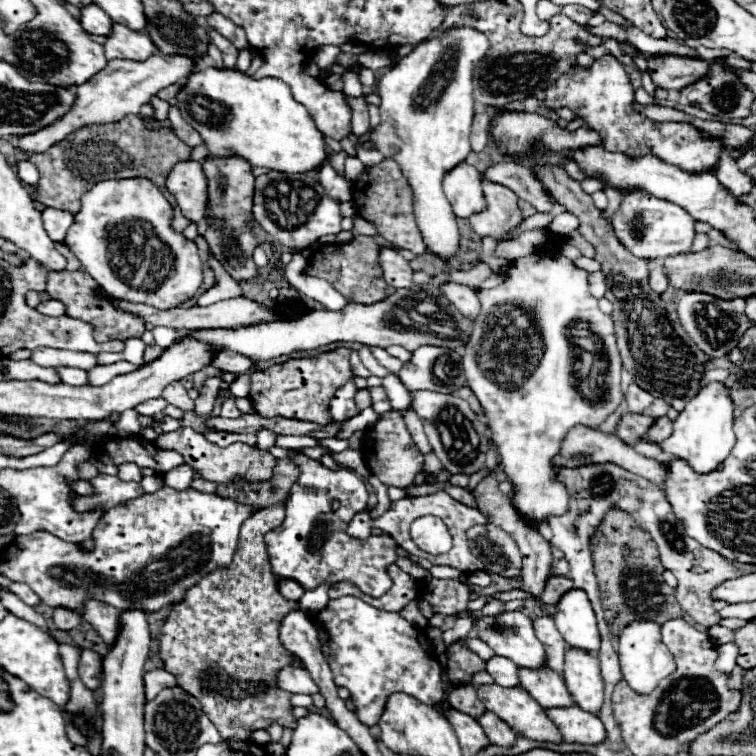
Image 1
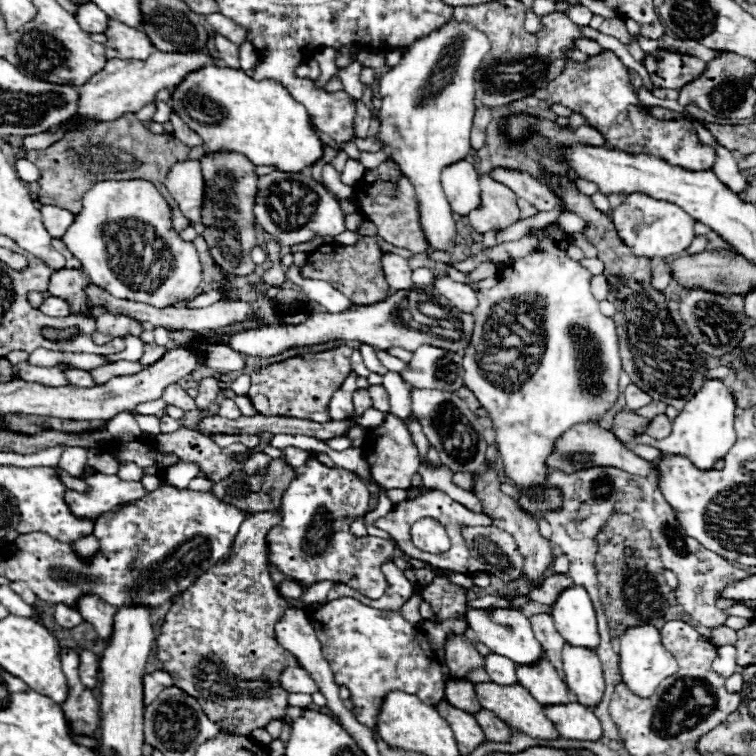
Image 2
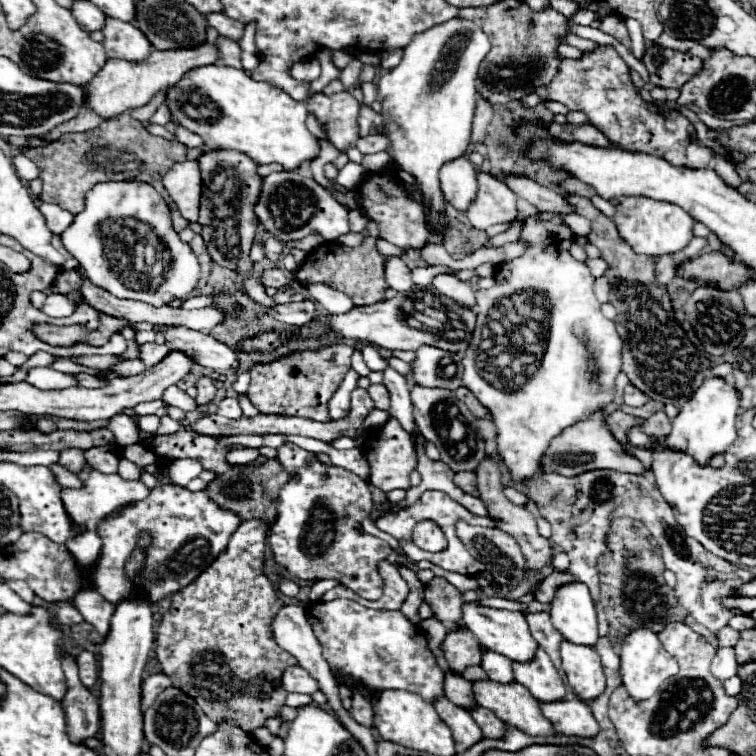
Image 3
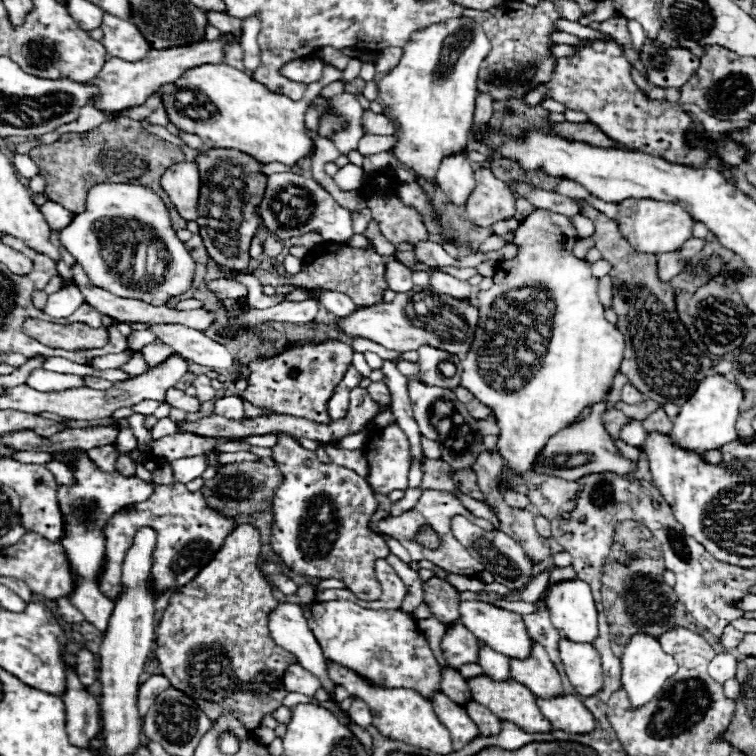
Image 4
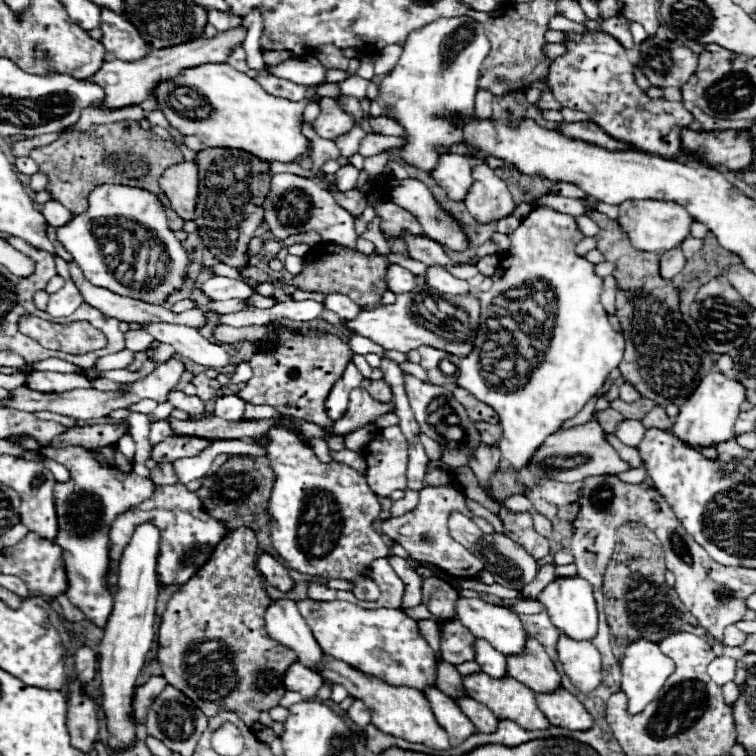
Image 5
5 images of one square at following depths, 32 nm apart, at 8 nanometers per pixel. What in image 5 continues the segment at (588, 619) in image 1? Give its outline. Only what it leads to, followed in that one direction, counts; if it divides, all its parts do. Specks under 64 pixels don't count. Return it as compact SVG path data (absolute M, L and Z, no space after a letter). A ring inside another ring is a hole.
M556 578L552 580L542 594L536 598L546 606L552 624L572 640L592 640L598 630L598 610L592 594L592 586L582 578Z

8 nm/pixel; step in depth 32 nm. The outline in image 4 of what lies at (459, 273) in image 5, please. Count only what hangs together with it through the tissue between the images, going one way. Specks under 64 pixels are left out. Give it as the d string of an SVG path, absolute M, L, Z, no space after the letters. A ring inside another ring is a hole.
M444 266L438 267L438 269L464 281L478 274L476 268L454 268L451 266Z

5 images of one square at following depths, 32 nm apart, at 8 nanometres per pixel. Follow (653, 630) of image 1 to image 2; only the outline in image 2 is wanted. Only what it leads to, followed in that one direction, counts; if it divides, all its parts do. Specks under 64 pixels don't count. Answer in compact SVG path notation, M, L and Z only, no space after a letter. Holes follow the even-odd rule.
M640 624L636 628L628 628L620 636L620 652L618 654L620 654L622 682L636 696L652 696L652 692L658 688L658 684L678 670L674 656L670 656L668 650L664 648L664 644L660 642L660 630L656 630L652 624Z

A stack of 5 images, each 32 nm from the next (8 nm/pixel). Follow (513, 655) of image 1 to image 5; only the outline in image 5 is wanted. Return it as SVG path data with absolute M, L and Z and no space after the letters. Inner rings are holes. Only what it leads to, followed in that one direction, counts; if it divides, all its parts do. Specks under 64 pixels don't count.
M460 598L456 602L458 620L476 636L484 638L504 656L524 654L528 634L516 612L492 606L480 598Z

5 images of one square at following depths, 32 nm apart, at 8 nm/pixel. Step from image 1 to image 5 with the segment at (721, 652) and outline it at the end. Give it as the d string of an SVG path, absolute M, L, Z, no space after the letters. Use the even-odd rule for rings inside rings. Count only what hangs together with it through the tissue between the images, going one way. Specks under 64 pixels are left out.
M718 656L708 666L710 678L714 678L716 684L720 684L720 686L724 686L726 682L734 680L734 672L736 672L736 660L730 658L730 656Z

